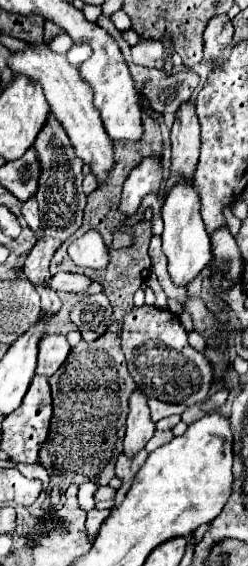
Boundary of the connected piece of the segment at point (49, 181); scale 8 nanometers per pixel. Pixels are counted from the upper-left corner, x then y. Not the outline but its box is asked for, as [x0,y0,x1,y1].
[23,112,87,312]

